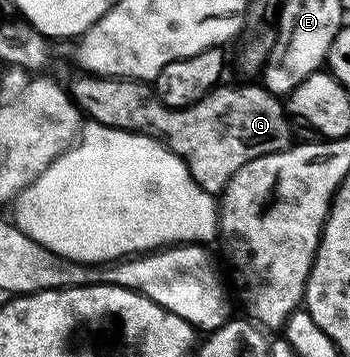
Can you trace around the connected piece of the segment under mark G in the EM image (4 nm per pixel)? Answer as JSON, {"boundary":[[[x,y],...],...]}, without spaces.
{"boundary":[[[79,74],[67,84],[67,91],[92,122],[140,131],[160,139],[185,162],[193,174],[193,180],[200,183],[205,191],[224,191],[231,177],[235,177],[235,173],[239,173],[247,161],[282,151],[295,139],[295,123],[286,104],[265,86],[253,81],[246,82],[246,87],[218,85],[197,103],[172,107],[158,97],[156,86],[140,79],[122,79],[120,75]]]}

